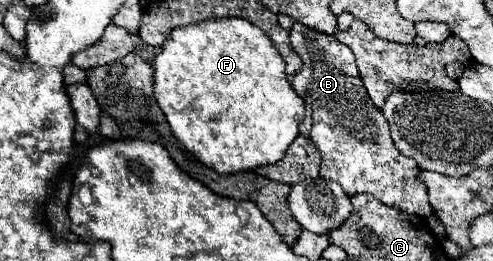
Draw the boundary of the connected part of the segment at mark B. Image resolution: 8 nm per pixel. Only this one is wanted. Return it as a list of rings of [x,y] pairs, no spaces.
[[[294,22],[290,42],[304,62],[300,74],[294,76],[292,86],[312,108],[314,124],[310,138],[322,154],[320,176],[338,182],[348,196],[366,192],[376,196],[382,204],[418,216],[430,216],[432,206],[424,184],[418,180],[420,168],[412,158],[406,158],[396,150],[384,114],[366,94],[354,52],[334,36],[304,28],[300,22]]]

